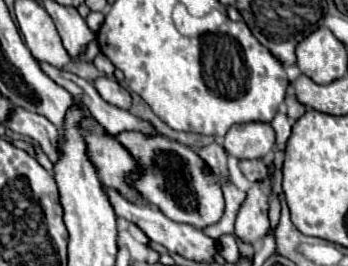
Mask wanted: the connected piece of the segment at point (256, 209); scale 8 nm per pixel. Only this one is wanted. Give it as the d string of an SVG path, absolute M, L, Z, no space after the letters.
M270 180L256 184L254 188L248 190L248 196L238 212L236 218L236 228L234 228L234 238L246 242L246 244L254 244L260 242L268 230L268 198L270 194Z

